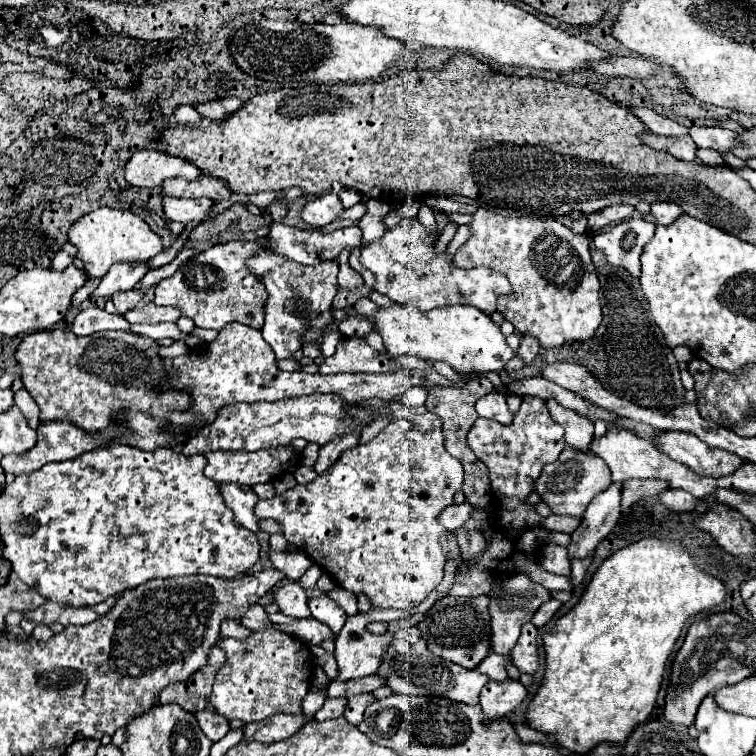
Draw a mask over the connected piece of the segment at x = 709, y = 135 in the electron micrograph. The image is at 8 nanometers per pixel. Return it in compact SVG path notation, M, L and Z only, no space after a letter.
M692 126L690 136L698 148L712 148L720 154L731 152L739 144L736 133L720 127Z

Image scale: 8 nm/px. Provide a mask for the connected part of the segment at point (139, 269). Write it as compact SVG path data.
M144 262L136 264L114 264L108 274L102 278L98 288L92 292L92 298L100 296L112 296L114 292L120 290L132 290L136 282L142 280L142 276L148 272L148 266Z

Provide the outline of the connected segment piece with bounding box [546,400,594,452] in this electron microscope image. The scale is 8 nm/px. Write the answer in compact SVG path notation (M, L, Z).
M554 400L546 402L546 406L550 410L550 416L556 420L556 424L560 424L564 428L566 446L580 450L580 452L588 452L590 442L594 438L594 424L588 418L578 416L574 410L562 408Z

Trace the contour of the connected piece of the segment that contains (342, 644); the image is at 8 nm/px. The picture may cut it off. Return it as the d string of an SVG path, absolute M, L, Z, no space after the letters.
M372 608L370 612L358 612L354 616L348 616L342 632L336 636L336 648L334 648L334 658L338 660L338 676L336 680L346 682L346 680L354 680L354 678L362 678L362 676L370 676L376 672L378 664L380 664L380 656L386 648L386 644L390 644L390 634L370 634L366 630L366 624L372 621L397 621L408 616L408 610L400 609L383 609Z

